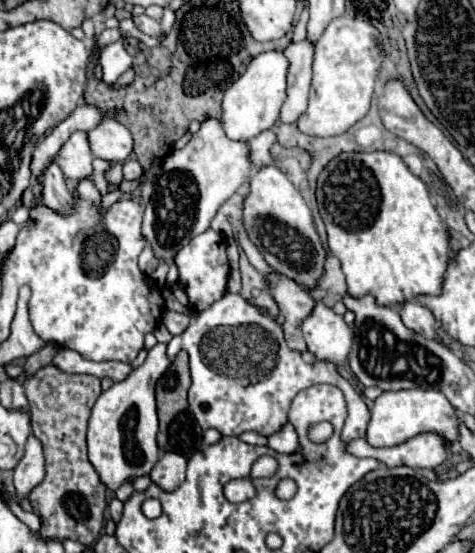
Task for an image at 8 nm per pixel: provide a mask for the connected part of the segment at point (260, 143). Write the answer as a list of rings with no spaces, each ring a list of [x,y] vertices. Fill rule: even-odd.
[[[271,130],[261,132],[259,136],[255,136],[255,140],[249,142],[251,148],[251,162],[259,168],[265,164],[275,164],[275,160],[269,156],[269,148],[275,144],[275,134]]]

